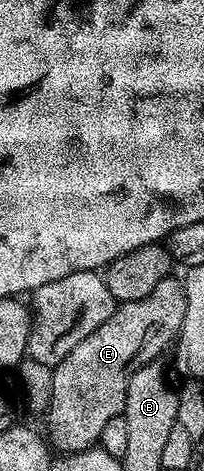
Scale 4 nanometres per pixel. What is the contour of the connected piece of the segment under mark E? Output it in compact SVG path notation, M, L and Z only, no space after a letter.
M175 276L167 277L146 295L146 299L117 304L110 319L106 319L94 335L86 335L62 363L55 365L52 370L54 387L46 414L46 440L55 452L57 449L57 454L82 453L99 442L107 421L124 412L126 391L134 371L153 364L156 356L175 342L185 315L184 282Z

